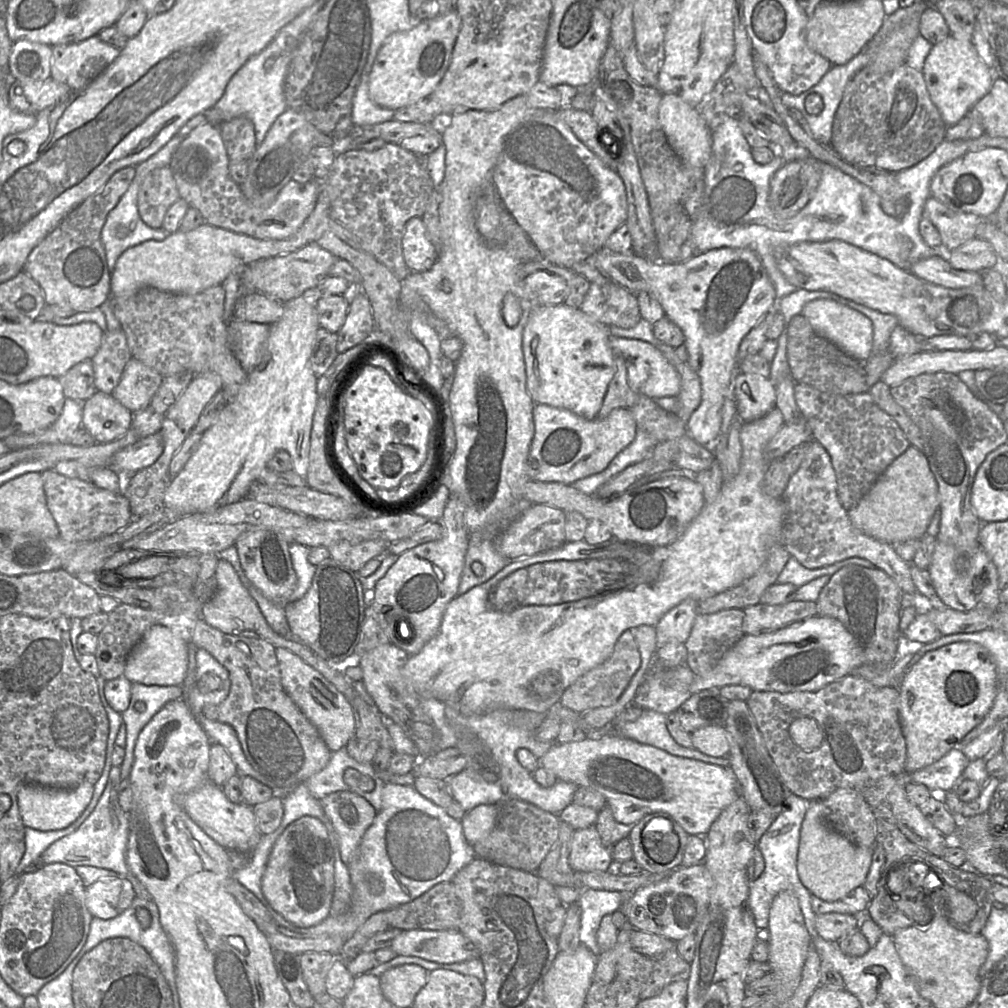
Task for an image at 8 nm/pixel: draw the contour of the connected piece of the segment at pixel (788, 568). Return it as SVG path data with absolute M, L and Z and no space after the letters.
M791 556L781 573L777 578L776 583L780 584L793 584L797 588L804 584L812 581L813 579L819 578L824 575L833 575L839 569L847 565L861 565L864 567L874 566L870 561L860 557L850 557L832 565L824 566L817 569L808 569L804 567L795 557Z

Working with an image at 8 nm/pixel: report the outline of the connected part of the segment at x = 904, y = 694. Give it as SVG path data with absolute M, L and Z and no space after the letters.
M970 641L926 652L905 674L899 687L899 719L906 742L905 771L914 772L942 758L991 709L999 682L989 651Z

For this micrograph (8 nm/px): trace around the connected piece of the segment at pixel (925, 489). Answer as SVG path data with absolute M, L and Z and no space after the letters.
M910 445L891 462L869 491L848 511L848 516L858 530L893 545L923 537L938 508L938 485L928 460L920 449Z

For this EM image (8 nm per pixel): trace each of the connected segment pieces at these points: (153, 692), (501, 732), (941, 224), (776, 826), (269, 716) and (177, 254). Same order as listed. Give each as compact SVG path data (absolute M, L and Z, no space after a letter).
M131 683L131 699L128 708L121 714L122 722L126 727L126 742L124 746L124 758L120 765L120 778L129 777L134 760L134 747L137 737L149 720L168 702L184 698L182 686L160 686Z
M434 698L420 699L420 702L421 709L435 728L437 751L455 747L467 757L467 766L446 781L452 798L465 812L480 804L500 804L507 799L520 799L545 811L559 814L572 802L578 788L575 783L557 780L550 787L542 787L516 756L518 749L526 748L540 759L555 741L539 740L534 736L534 731L501 720L501 710L465 715Z
M935 197L925 203L923 216L938 229L945 250L952 251L975 237L978 225L987 219L973 213L952 210Z
M790 793L785 800L781 813L772 821L771 825L757 842L757 847L764 858L765 868L761 876L750 884L748 902L758 931L767 929L770 906L774 897L781 891L791 890L798 899L799 907L801 908L811 939L820 936L816 929L817 914L812 908L812 893L803 885L797 872L800 830L808 803L808 800Z
M202 617L193 622L192 642L222 664L230 678L227 698L217 707L204 705L202 718L230 725L235 730L247 761L261 775L260 782L280 797L321 771L328 764L331 751L316 727L285 692L276 648L260 638L226 634L208 625Z
M322 182L314 209L298 231L286 239L260 240L245 234L217 228L208 223L202 223L195 229L189 231L177 230L169 233L163 240L147 240L129 247L119 256L112 271L110 296L127 298L135 294L138 290L148 287L175 294L194 295L212 286L220 285L228 274L233 271L240 271L257 260L294 252L309 243L315 243L325 230L333 197L333 188Z

